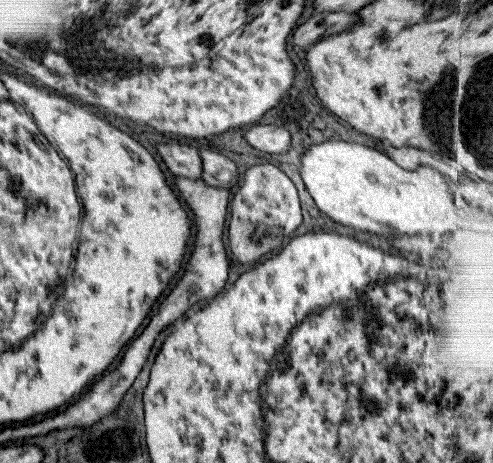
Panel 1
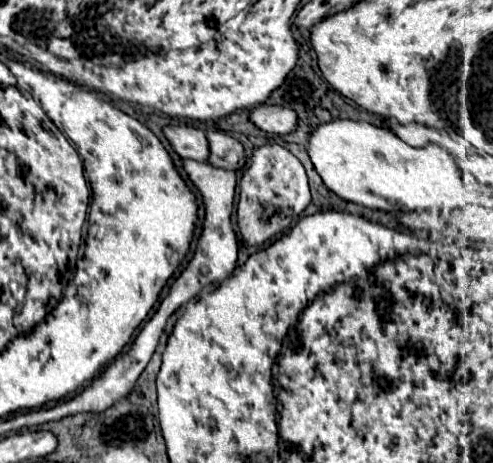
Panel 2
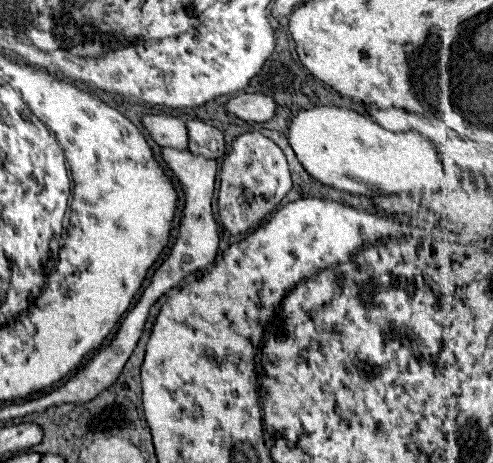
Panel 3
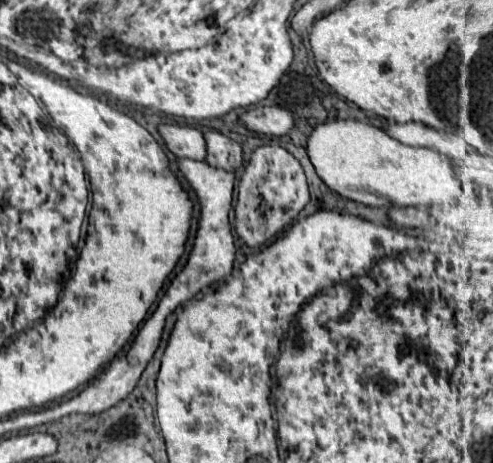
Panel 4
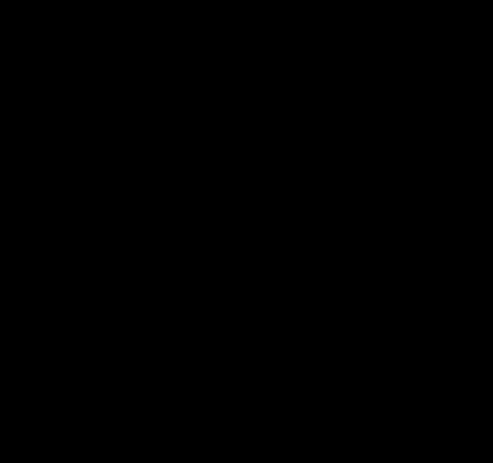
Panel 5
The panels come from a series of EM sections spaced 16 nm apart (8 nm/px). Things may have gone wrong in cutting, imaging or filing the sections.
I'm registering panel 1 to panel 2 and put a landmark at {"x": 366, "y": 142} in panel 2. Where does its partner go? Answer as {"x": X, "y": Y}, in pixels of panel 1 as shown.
{"x": 358, "y": 164}

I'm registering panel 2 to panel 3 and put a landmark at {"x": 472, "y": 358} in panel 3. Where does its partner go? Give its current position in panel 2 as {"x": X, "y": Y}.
{"x": 488, "y": 374}

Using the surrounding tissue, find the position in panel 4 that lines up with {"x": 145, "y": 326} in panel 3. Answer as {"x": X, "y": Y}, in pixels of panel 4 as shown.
{"x": 161, "y": 337}

